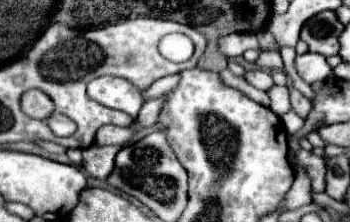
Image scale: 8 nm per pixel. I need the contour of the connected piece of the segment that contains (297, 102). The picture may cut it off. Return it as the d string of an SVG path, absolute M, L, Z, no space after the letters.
M288 88L290 90L290 104L292 104L292 110L300 116L300 118L306 118L308 116L308 112L310 112L310 108L312 108L312 104L310 104L310 100L306 98L306 96L302 96L296 88Z

